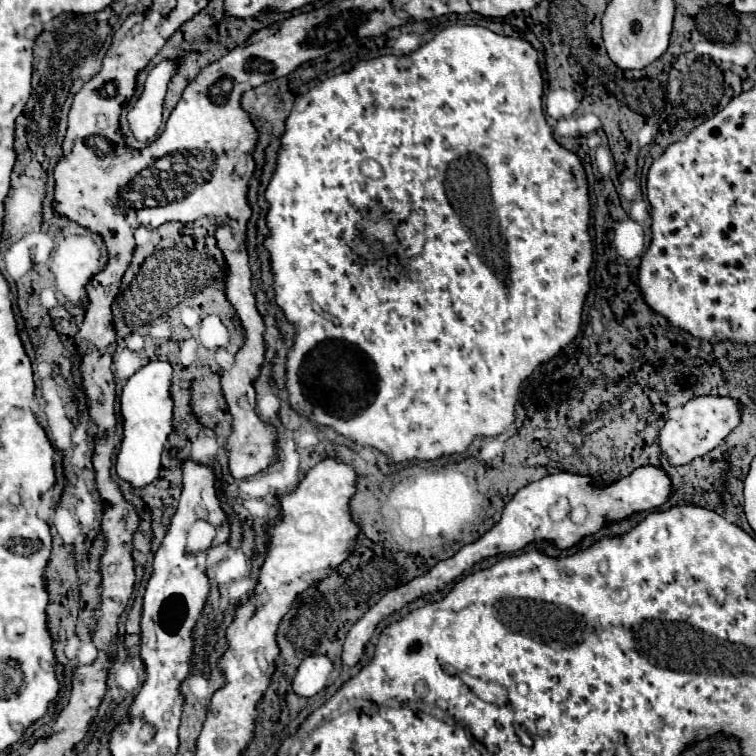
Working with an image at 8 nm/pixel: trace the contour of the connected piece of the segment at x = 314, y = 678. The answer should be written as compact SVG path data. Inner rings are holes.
M312 654L301 662L293 688L301 696L313 696L326 687L330 675L330 660L325 655Z

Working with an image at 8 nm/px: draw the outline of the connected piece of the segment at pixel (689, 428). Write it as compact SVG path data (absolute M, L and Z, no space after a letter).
M697 396L689 400L685 406L673 410L669 420L661 428L661 452L669 460L669 464L687 464L697 456L707 454L717 444L721 444L741 422L739 400L731 396Z

